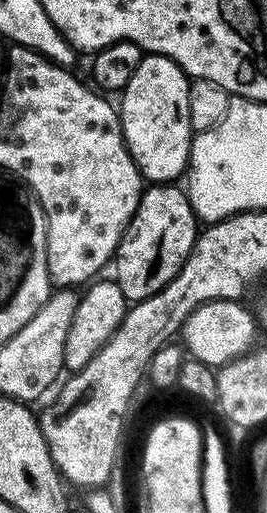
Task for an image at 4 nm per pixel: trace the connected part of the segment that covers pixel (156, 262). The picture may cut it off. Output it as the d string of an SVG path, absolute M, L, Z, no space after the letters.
M146 191L129 227L122 232L121 243L118 244L115 253L115 281L125 295L126 301L148 300L156 292L162 292L177 277L198 235L199 221L184 191Z

